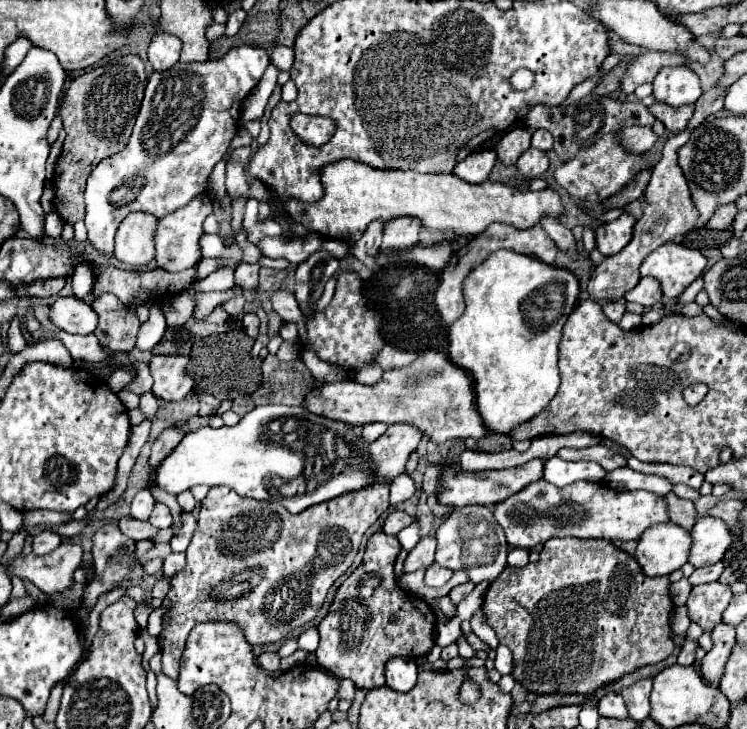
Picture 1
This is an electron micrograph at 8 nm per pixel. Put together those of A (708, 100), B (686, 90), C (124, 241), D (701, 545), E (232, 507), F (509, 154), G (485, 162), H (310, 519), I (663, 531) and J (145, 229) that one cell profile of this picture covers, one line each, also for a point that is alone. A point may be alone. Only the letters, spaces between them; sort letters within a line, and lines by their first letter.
A
B
C J
D
E H
F
G
I

